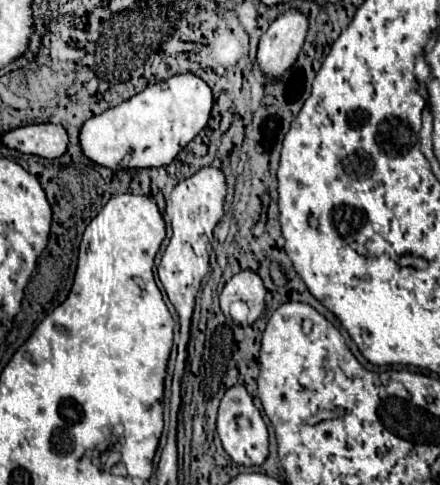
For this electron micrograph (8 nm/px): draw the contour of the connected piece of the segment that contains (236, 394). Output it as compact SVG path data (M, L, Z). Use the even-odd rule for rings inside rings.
M244 386L230 388L218 410L218 436L226 454L240 466L260 466L268 458L268 428Z

